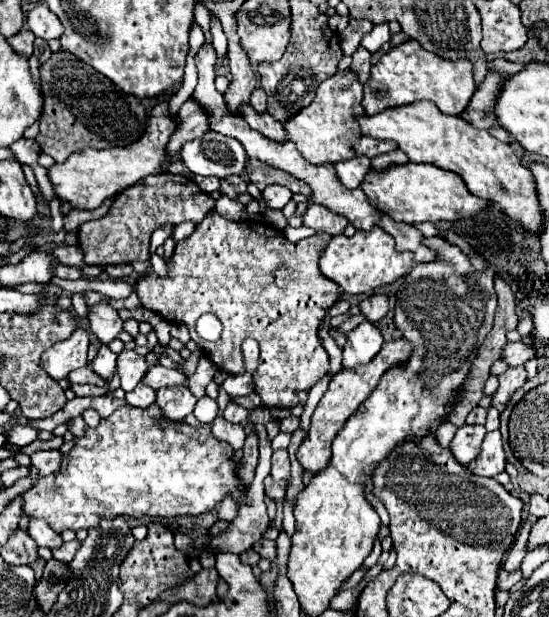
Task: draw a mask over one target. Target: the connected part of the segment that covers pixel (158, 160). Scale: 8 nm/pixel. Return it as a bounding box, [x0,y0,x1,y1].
[48,102,176,210]

